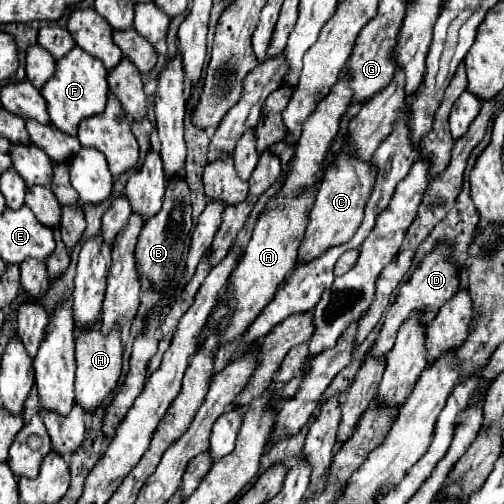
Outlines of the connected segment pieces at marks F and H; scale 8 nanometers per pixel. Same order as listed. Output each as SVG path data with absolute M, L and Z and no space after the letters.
M74 47L74 51L68 51L68 55L56 59L56 71L44 83L44 89L40 89L40 93L46 99L50 123L68 135L76 135L78 123L82 119L98 115L106 107L106 95L108 95L106 67L100 63L100 59L88 55L80 47Z
M96 321L96 327L88 327L88 333L76 331L76 403L82 405L84 411L92 413L116 389L122 371L122 351L120 331L110 331L104 335L100 331L100 321Z

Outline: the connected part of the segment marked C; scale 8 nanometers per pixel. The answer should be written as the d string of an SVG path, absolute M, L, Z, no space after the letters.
M340 153L334 163L336 167L328 167L328 171L322 175L318 183L318 195L310 209L308 227L298 247L298 263L310 263L318 259L326 249L346 243L362 223L364 205L374 185L374 169L368 161L358 161L348 153Z

